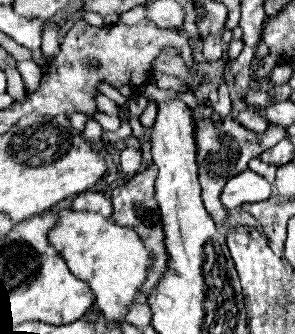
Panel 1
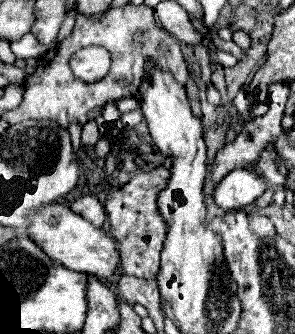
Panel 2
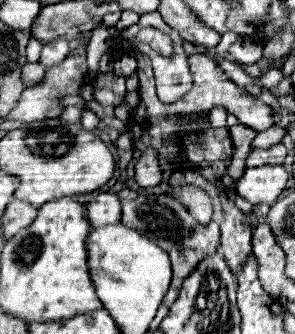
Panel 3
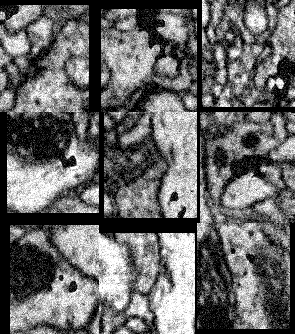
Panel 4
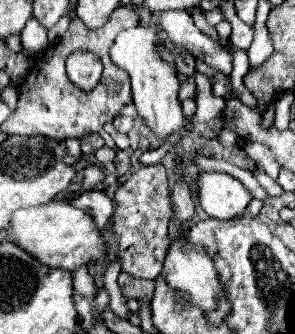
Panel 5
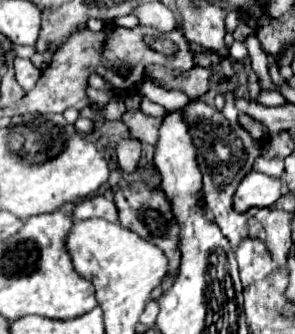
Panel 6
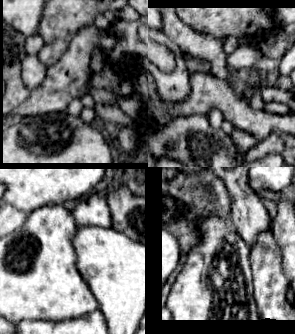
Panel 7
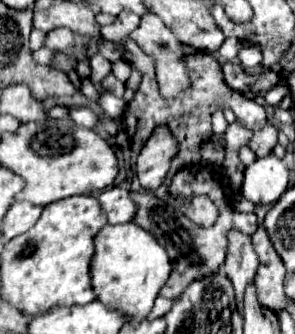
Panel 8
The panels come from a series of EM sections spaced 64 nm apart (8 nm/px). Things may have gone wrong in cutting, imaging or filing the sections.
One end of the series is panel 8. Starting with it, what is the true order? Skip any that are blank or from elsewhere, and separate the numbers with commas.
8, 3, 7, 6, 1, 4, 2, 5

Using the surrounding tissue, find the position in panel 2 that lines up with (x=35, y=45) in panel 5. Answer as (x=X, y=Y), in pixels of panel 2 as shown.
(x=33, y=54)

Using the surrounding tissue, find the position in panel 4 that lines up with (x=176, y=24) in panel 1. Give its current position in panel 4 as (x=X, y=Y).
(x=175, y=36)

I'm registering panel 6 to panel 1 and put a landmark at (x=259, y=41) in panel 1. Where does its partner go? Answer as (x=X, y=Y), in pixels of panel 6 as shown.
(x=260, y=45)

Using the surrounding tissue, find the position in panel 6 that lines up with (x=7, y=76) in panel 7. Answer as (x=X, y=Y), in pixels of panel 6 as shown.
(x=3, y=77)

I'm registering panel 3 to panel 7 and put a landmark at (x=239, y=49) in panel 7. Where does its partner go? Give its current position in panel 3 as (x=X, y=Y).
(x=238, y=41)

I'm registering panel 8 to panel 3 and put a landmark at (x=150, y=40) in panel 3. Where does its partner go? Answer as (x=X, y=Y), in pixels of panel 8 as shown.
(x=151, y=45)

